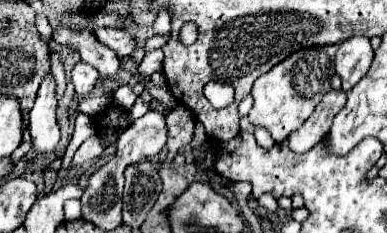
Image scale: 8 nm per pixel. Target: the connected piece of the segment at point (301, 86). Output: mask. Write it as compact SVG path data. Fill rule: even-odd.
M336 44L298 50L290 54L286 60L282 60L280 64L276 64L270 72L262 74L262 78L256 78L252 88L254 106L248 114L248 120L254 126L266 128L276 142L286 140L290 132L298 130L302 122L308 120L316 104L330 90L330 78L334 76L336 50L338 50Z

